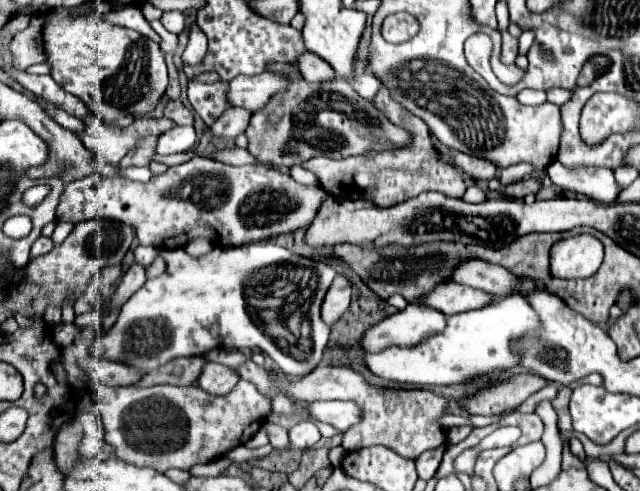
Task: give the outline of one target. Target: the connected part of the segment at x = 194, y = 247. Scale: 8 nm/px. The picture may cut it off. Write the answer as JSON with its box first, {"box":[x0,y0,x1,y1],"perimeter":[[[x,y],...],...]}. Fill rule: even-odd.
{"box":[185,237,213,257],"perimeter":[[[199,237],[199,239],[193,239],[191,243],[187,243],[187,249],[185,251],[189,255],[193,255],[193,257],[199,257],[199,255],[205,255],[207,251],[211,251],[211,249],[213,249],[213,245],[209,241],[205,241],[205,239]]]}

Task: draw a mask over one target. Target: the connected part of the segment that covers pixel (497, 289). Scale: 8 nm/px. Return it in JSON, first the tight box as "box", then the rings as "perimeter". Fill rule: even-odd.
{"box":[453,261,519,295],"perimeter":[[[465,261],[453,271],[453,279],[463,285],[471,285],[475,289],[493,293],[493,295],[509,295],[519,291],[519,277],[515,277],[505,267],[487,263],[487,261]]]}

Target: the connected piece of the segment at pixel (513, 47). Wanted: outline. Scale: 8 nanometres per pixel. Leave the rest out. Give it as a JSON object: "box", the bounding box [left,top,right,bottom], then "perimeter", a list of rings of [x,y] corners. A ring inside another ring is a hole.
{"box":[501,31,519,63],"perimeter":[[[501,31],[503,35],[503,51],[501,51],[501,61],[503,63],[515,63],[519,55],[519,39],[513,37],[509,31]]]}

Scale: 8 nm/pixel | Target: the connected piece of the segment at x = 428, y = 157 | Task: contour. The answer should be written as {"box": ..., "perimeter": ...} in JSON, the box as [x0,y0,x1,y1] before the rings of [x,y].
{"box":[303,89,467,207],"perimeter":[[[381,89],[377,93],[377,97],[373,99],[373,103],[377,107],[381,107],[381,111],[387,113],[387,117],[413,133],[413,143],[405,149],[397,149],[397,151],[369,151],[367,155],[357,155],[357,157],[349,157],[343,161],[331,161],[327,157],[315,157],[309,159],[307,163],[303,163],[305,169],[313,171],[319,179],[319,185],[341,199],[371,199],[375,201],[375,205],[379,207],[391,207],[395,203],[401,203],[403,199],[415,197],[423,191],[441,191],[447,197],[463,197],[467,185],[463,175],[451,167],[441,163],[439,159],[435,159],[435,151],[433,151],[433,143],[431,143],[431,135],[427,125],[415,117],[413,113],[409,113],[401,103],[395,103],[395,99],[391,99],[391,93],[387,89]]]}

